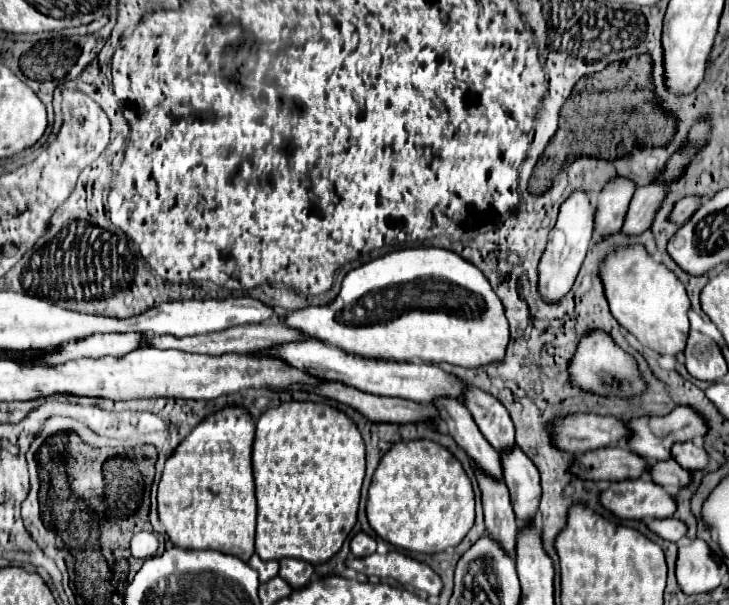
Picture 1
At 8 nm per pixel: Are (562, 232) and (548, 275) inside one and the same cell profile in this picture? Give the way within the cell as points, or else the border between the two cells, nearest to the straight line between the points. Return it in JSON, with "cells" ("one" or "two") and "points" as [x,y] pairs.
{"cells":"one","points":[[555,254]]}

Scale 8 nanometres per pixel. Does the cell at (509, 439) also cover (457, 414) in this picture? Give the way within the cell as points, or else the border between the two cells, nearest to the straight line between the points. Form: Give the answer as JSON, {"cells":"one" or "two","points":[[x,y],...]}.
{"cells":"two","points":[[461,399],[463,405],[467,407],[469,413],[473,416],[486,442],[489,442],[490,446],[494,447],[494,450],[498,450]]}

